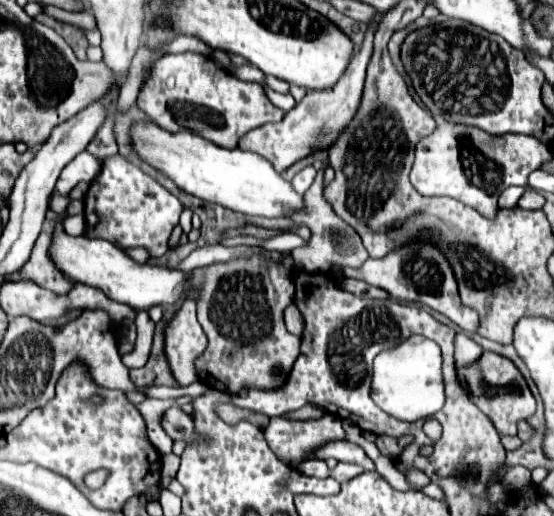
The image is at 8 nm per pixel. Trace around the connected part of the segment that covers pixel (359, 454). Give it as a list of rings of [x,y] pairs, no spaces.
[[[348,440],[332,442],[332,446],[324,446],[324,450],[318,450],[312,458],[328,458],[328,456],[332,456],[340,462],[356,462],[356,464],[362,464],[362,468],[366,468],[366,470],[374,470],[374,464],[366,456],[366,452],[358,444],[352,444]]]

